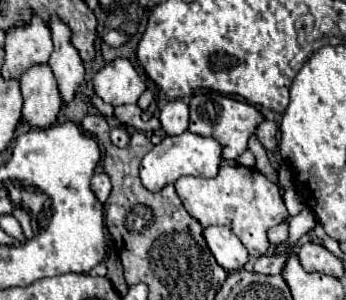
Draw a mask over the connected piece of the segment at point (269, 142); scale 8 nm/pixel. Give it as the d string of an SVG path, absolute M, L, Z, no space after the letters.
M264 120L264 122L258 126L258 130L256 130L256 138L258 138L260 144L262 144L266 150L270 150L270 152L274 152L276 146L278 146L276 134L278 134L278 128L276 128L276 124L274 124L272 120Z

